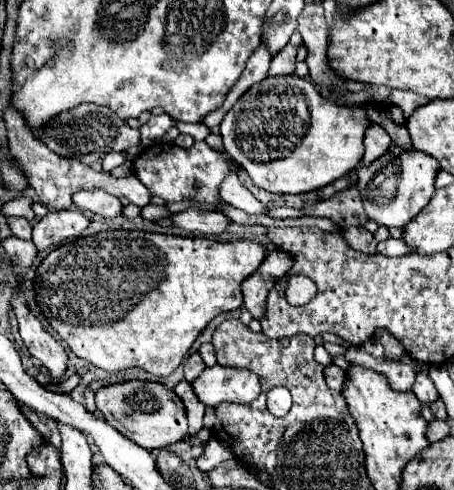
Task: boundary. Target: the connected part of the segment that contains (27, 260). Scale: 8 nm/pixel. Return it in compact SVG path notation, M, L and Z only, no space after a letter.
M7 237L3 241L3 249L11 257L17 273L23 273L25 269L29 269L33 263L33 257L37 255L33 241L23 241L19 237Z

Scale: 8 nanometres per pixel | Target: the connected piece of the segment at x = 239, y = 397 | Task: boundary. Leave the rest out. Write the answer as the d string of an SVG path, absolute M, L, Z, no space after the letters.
M223 365L207 367L193 383L195 395L207 407L217 407L223 401L247 403L261 393L259 377L249 369L231 369Z

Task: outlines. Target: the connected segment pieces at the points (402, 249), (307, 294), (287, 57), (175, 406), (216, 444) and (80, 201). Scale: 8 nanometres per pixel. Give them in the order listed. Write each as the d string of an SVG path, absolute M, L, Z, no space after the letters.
M387 239L383 243L377 245L377 253L383 253L383 255L407 255L407 253L413 253L413 249L405 243L405 241L399 241L399 239Z
M295 275L287 279L287 287L285 287L285 297L289 301L289 305L305 305L309 303L317 293L317 285L303 275Z
M295 31L291 35L291 41L287 45L287 49L281 49L273 61L271 61L271 69L269 69L269 75L291 75L295 71L295 57L297 57L297 49L303 45L301 41L301 35Z
M125 381L107 385L95 393L95 403L113 429L149 451L173 445L187 433L187 415L181 399L161 383Z
M211 437L205 445L205 453L197 459L197 469L201 473L209 473L213 467L217 467L219 463L223 461L229 461L229 459L235 459L235 455L231 453L229 447L225 447L219 439Z
M91 189L91 191L77 191L73 195L73 203L81 211L91 211L101 217L119 217L123 213L123 205L117 197L111 197L103 189Z

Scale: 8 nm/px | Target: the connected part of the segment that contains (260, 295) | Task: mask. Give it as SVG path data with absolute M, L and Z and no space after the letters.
M275 249L263 259L259 269L243 281L243 287L241 287L243 301L255 319L259 319L265 313L265 299L271 285L277 281L277 277L283 277L291 269L291 265L293 265L291 255Z

